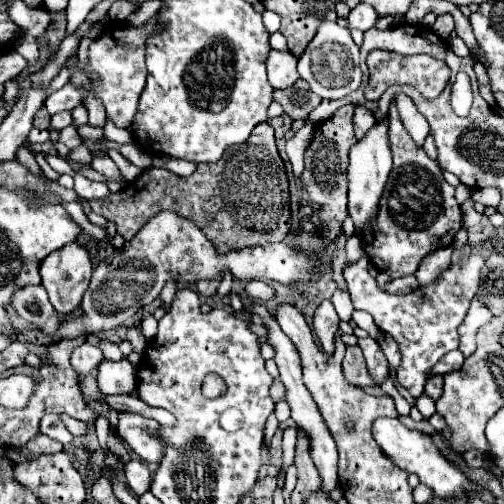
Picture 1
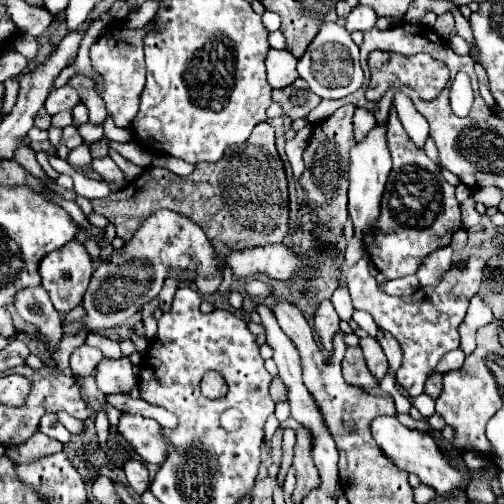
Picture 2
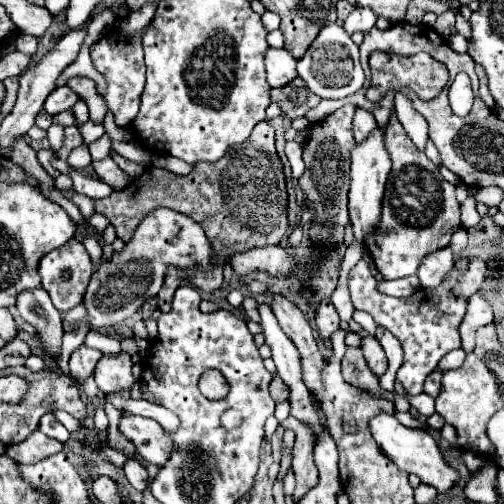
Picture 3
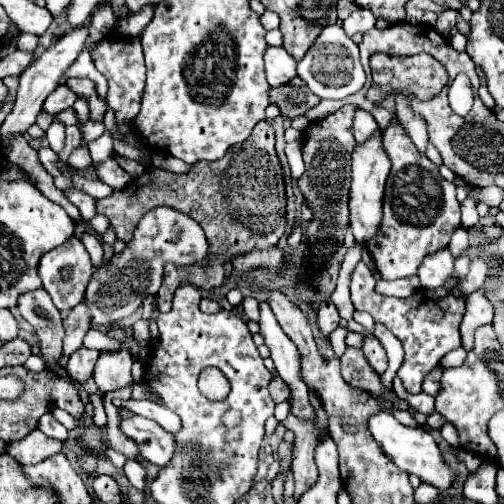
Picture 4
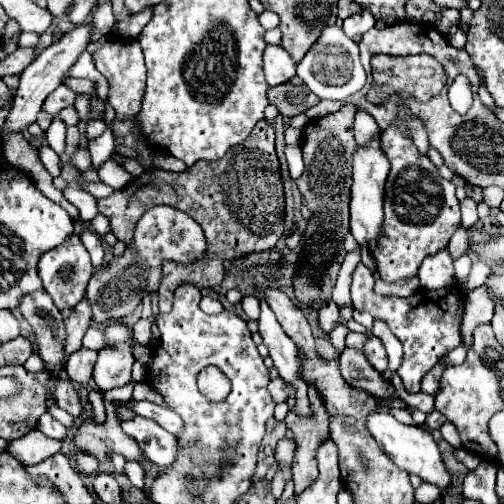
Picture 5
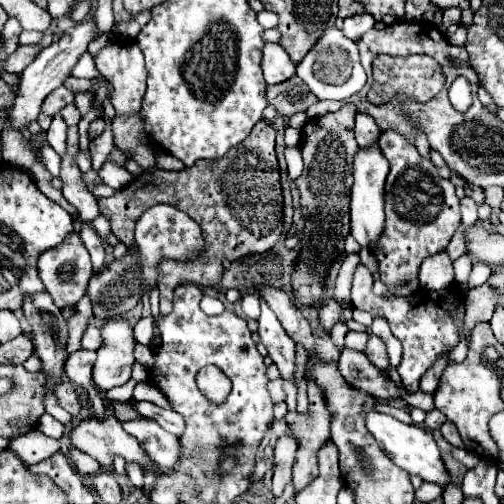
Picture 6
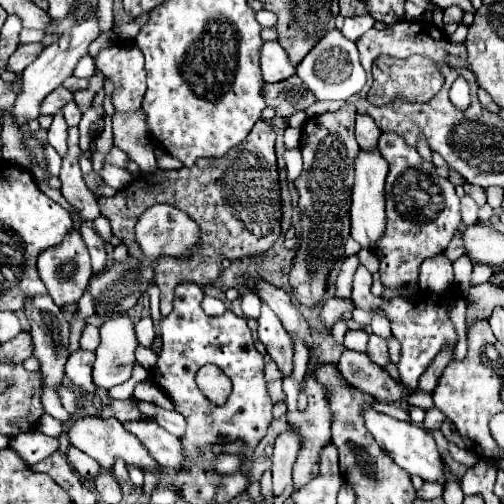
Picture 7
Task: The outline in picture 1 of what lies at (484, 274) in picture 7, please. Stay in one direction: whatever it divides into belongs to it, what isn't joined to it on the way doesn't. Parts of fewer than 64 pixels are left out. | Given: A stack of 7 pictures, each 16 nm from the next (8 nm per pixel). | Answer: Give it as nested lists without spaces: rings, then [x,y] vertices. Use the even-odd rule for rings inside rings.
[[[476,254],[472,256],[466,256],[464,260],[452,264],[438,280],[438,284],[434,286],[424,286],[424,288],[416,288],[412,294],[408,296],[390,296],[386,292],[382,292],[378,286],[376,286],[376,280],[369,274],[370,260],[367,256],[360,259],[360,262],[356,262],[352,268],[347,268],[344,271],[344,278],[346,280],[349,294],[352,304],[356,310],[366,310],[368,314],[372,314],[374,322],[376,324],[382,324],[384,332],[392,334],[392,338],[398,342],[400,346],[400,352],[402,352],[402,364],[396,371],[396,378],[398,382],[416,398],[424,392],[424,382],[428,378],[428,372],[436,366],[436,362],[448,354],[452,350],[458,348],[458,326],[462,324],[464,316],[466,316],[466,310],[470,306],[470,300],[472,296],[478,292],[482,280],[480,280],[480,272],[482,272],[482,266],[484,266],[484,260]]]

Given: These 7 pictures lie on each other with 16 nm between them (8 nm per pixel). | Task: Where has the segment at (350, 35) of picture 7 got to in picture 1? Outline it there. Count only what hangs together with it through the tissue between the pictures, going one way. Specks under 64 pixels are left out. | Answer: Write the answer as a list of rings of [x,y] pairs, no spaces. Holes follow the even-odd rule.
[[[358,4],[358,6],[350,12],[346,26],[348,26],[348,30],[358,28],[358,30],[366,32],[366,30],[370,30],[370,28],[376,24],[376,20],[378,20],[378,14],[376,14],[376,10],[374,10],[372,6],[368,6],[368,4]]]

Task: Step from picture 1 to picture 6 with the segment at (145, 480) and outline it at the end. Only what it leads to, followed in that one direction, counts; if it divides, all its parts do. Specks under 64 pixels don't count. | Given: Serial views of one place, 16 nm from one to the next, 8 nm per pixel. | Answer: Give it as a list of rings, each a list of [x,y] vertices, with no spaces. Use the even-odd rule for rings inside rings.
[[[126,464],[126,472],[128,472],[130,482],[132,482],[136,488],[142,488],[142,484],[144,484],[144,470],[142,470],[142,468],[136,468],[136,466],[132,466],[132,464]]]

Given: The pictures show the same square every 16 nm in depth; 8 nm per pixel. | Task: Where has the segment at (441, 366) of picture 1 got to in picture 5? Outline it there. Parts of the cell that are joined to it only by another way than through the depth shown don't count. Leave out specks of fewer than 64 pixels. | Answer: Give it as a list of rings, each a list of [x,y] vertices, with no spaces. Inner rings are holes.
[[[461,342],[458,347],[447,353],[444,357],[446,366],[453,366],[462,364],[467,356],[467,348],[464,343]]]

